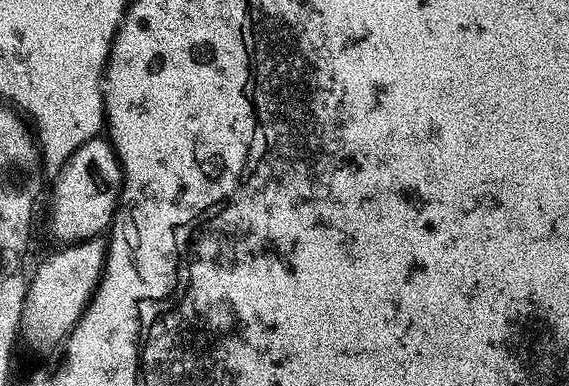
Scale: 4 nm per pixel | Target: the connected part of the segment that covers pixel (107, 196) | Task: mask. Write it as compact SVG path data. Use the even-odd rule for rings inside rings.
M110 139L90 140L54 179L55 193L51 196L51 232L63 246L84 240L98 240L115 223L119 201L123 198L123 163L115 153Z

